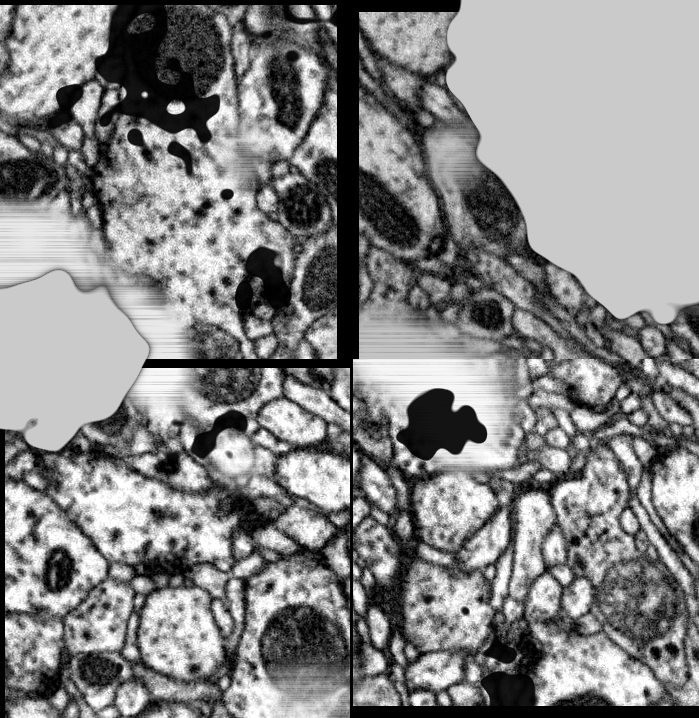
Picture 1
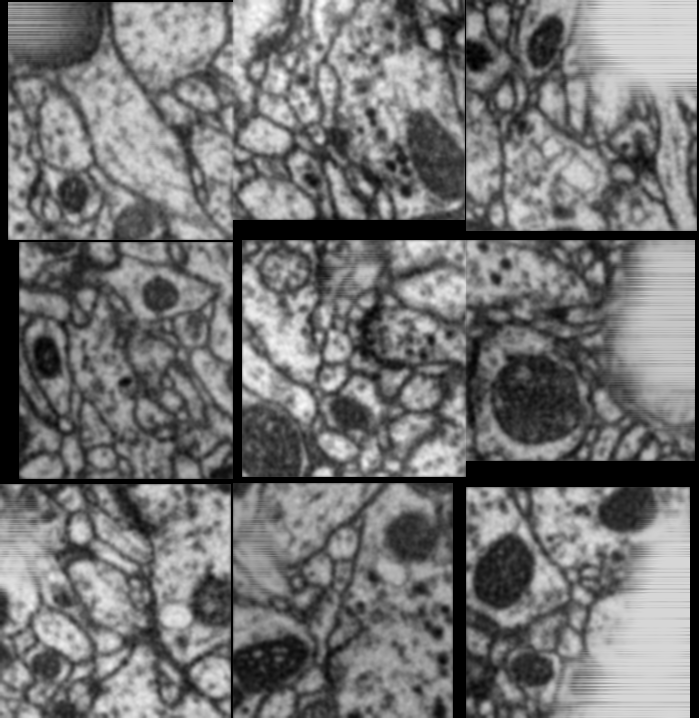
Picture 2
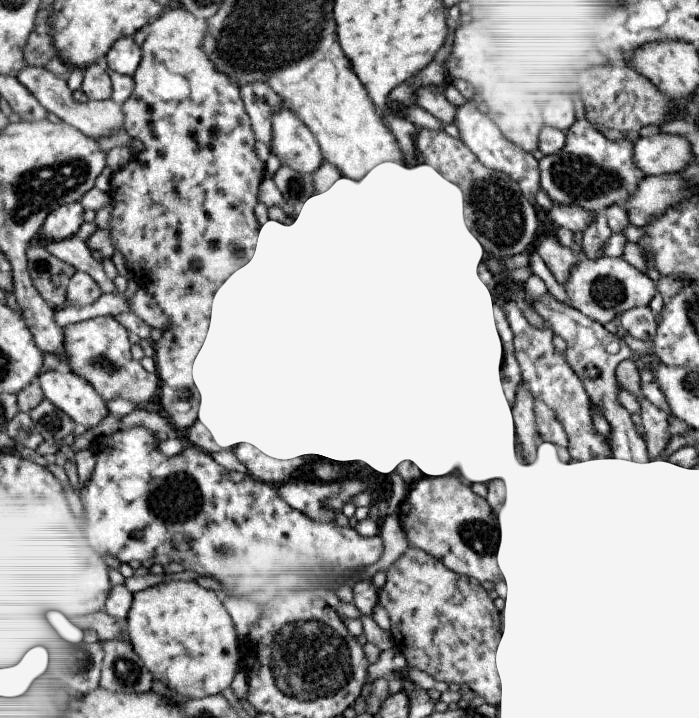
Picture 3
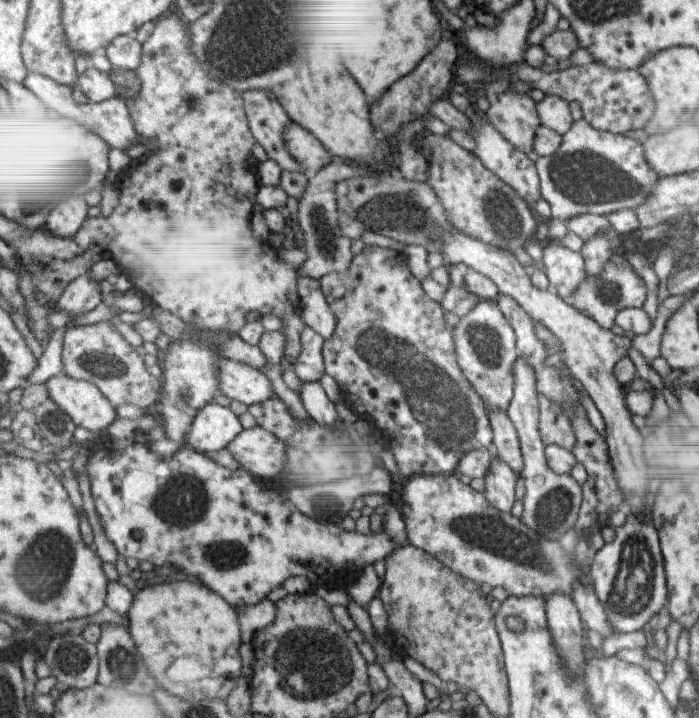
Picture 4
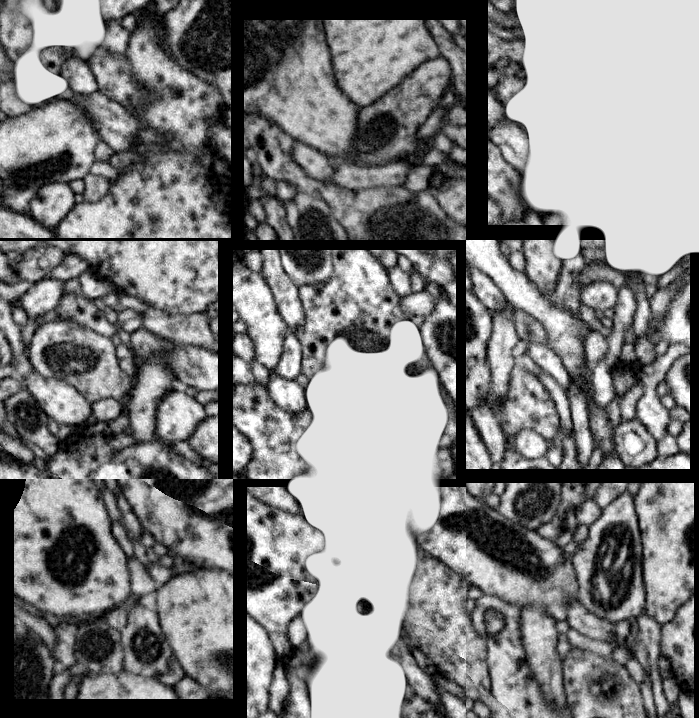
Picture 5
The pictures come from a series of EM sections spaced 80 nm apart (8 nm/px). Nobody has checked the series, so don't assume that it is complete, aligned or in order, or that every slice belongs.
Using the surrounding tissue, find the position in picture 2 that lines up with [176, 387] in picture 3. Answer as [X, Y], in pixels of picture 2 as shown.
[173, 631]

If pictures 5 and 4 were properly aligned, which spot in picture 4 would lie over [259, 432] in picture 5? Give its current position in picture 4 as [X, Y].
[284, 430]

